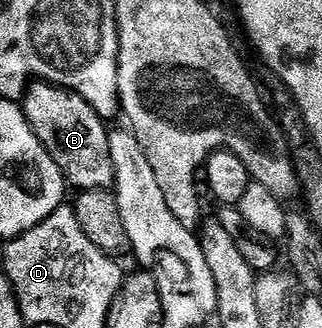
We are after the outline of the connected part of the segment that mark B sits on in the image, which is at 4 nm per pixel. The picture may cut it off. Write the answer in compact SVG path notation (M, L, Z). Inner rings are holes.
M36 80L25 90L23 98L25 118L29 120L30 127L35 131L39 143L53 156L55 163L61 169L66 182L73 185L77 191L91 189L109 189L115 179L115 167L111 163L109 150L110 130L105 129L106 122L93 108L83 100L78 93L53 85L49 81Z

